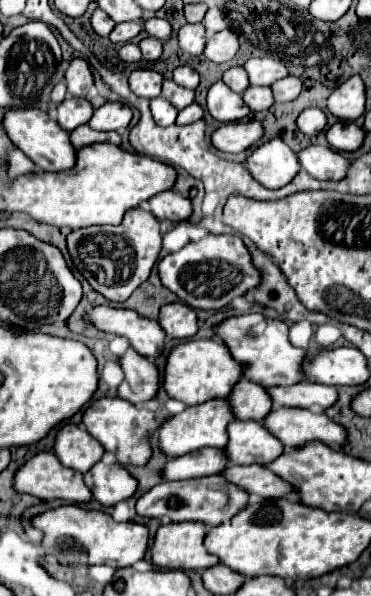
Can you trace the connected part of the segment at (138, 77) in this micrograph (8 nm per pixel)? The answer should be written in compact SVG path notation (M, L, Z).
M136 69L130 73L130 89L134 95L154 99L162 91L164 77L152 69Z

